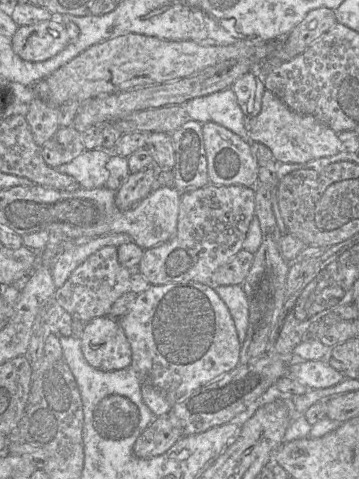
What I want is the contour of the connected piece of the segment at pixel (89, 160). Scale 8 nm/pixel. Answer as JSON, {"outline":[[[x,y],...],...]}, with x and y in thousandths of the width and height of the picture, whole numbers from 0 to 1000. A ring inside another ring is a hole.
{"outline":[[[237,313],[201,336],[153,351],[159,357],[206,370],[237,395],[279,392],[295,386],[304,357],[295,349],[306,326],[279,313]]]}

